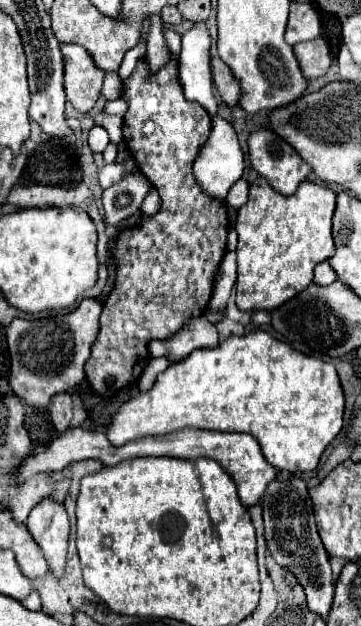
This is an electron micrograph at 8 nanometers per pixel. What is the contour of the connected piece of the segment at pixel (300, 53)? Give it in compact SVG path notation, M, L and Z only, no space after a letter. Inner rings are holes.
M323 38L301 42L301 44L293 46L293 52L295 52L301 72L305 74L307 80L323 76L333 62L333 58L329 56L329 46Z

